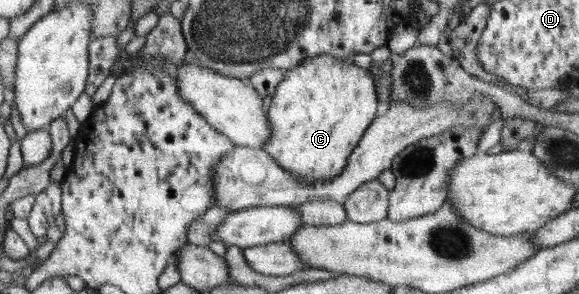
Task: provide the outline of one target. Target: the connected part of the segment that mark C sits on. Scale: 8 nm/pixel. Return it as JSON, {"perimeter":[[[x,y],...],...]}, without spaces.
{"perimeter":[[[320,55],[311,57],[299,64],[296,68],[285,71],[283,80],[277,84],[277,88],[272,93],[271,104],[268,109],[269,122],[273,127],[273,137],[269,139],[269,143],[265,143],[264,150],[272,154],[272,157],[276,161],[287,169],[289,173],[297,175],[297,179],[305,181],[305,184],[314,185],[315,181],[325,181],[329,179],[335,179],[340,176],[341,172],[348,165],[348,157],[355,151],[357,144],[360,143],[364,137],[364,133],[368,131],[373,123],[373,115],[377,113],[377,95],[375,95],[375,87],[373,87],[373,79],[369,75],[369,71],[365,71],[365,68],[358,67],[352,62],[351,58],[341,59],[337,57],[331,57],[331,55]]]}

